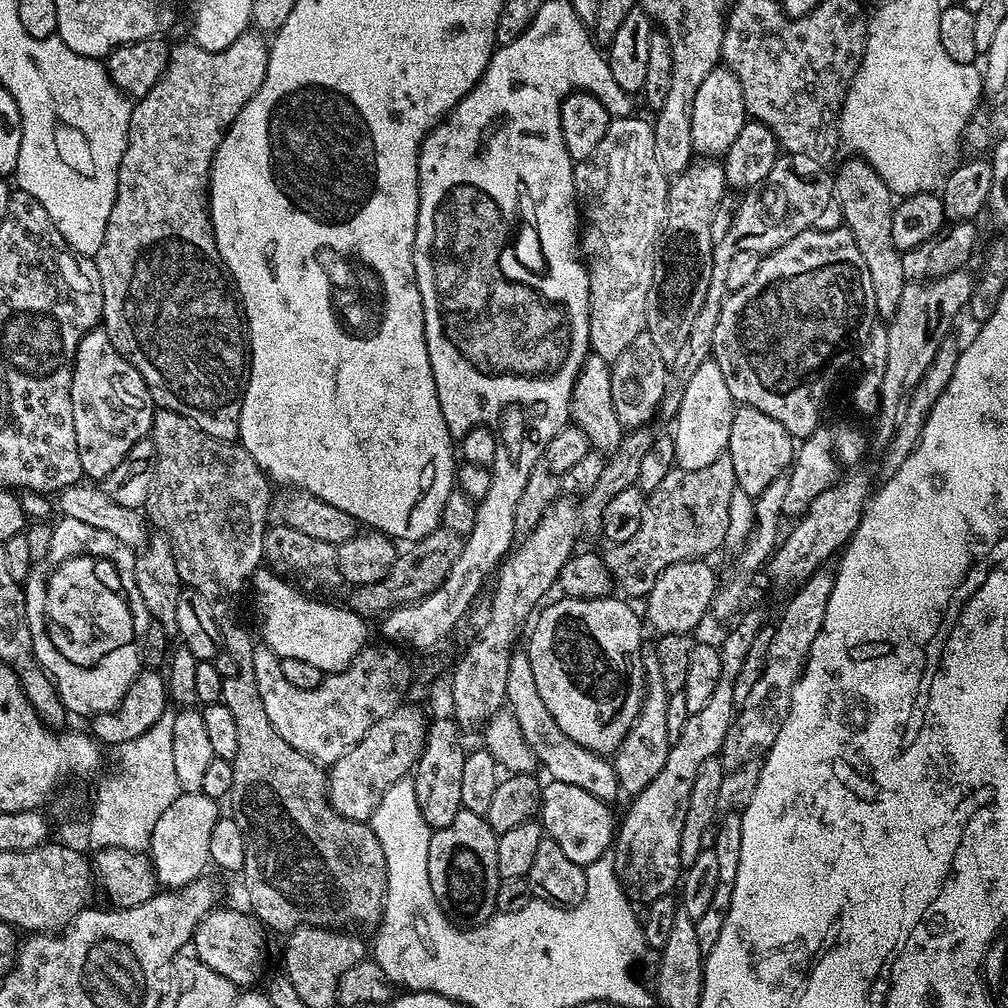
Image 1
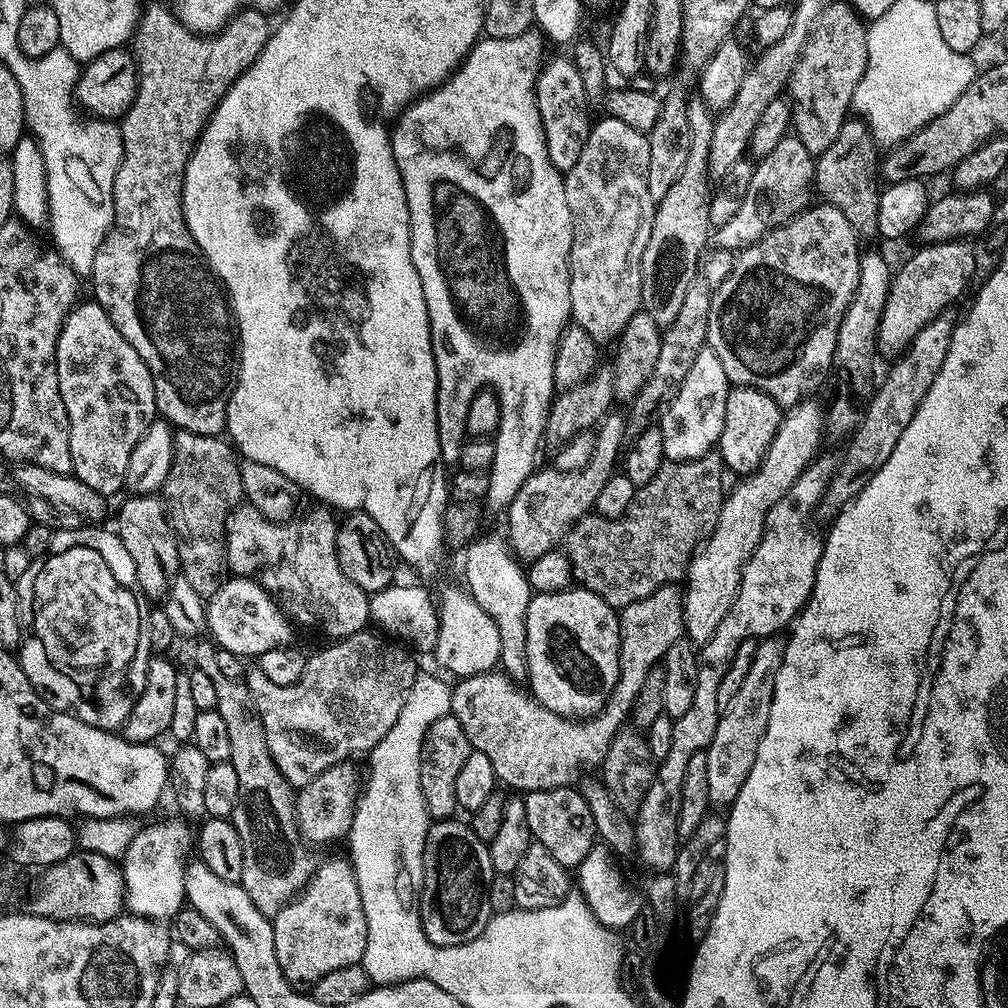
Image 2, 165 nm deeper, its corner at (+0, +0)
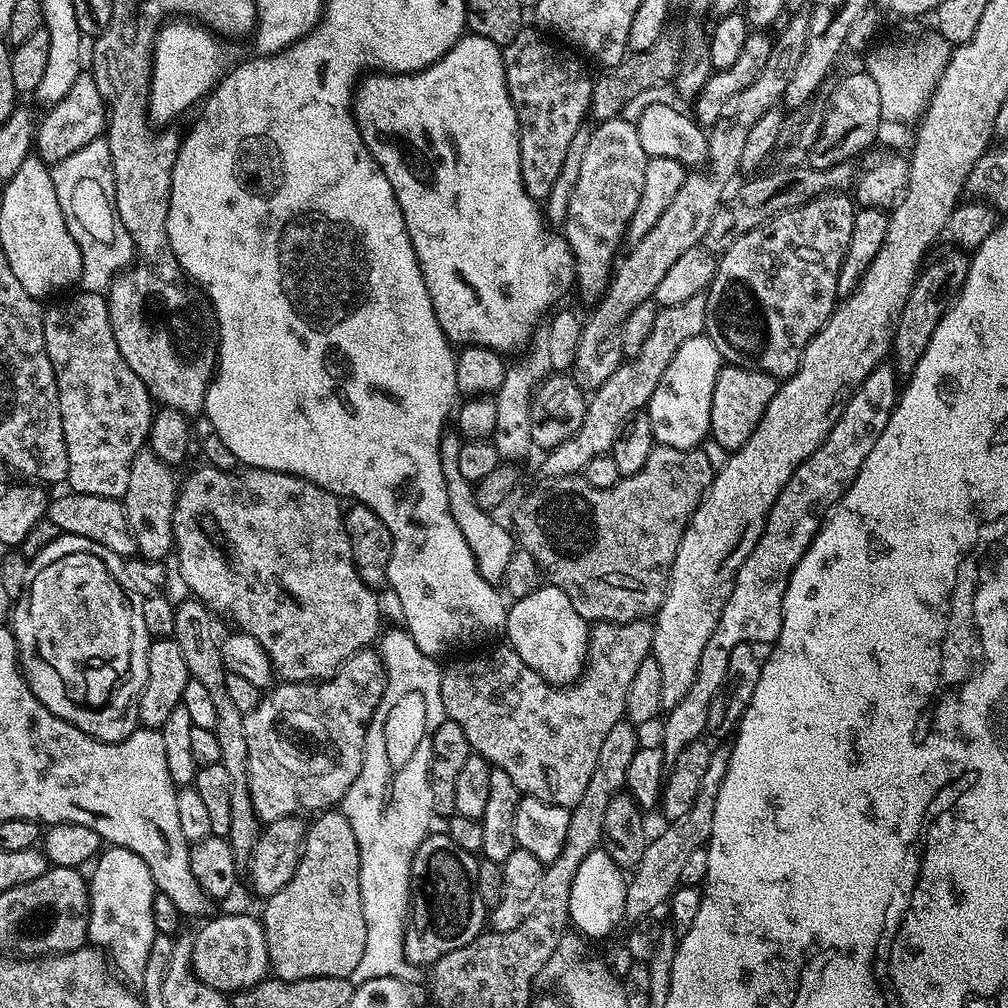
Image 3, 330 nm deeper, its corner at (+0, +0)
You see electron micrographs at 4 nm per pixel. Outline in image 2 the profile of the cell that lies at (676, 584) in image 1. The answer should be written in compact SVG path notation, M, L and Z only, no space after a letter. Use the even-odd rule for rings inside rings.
M668 584L664 588L658 589L654 594L650 594L646 598L642 598L639 602L630 602L626 607L619 609L618 612L620 618L620 657L618 658L618 682L614 682L614 690L608 695L608 700L599 712L586 716L583 718L569 718L566 716L559 716L554 714L550 710L546 710L546 706L542 706L532 695L531 691L527 687L519 688L520 684L515 679L507 674L503 670L493 670L490 672L483 672L482 674L474 674L473 676L465 676L457 679L455 683L451 685L452 689L452 710L451 715L454 718L458 718L458 722L462 722L462 730L466 730L466 738L472 744L473 752L481 752L486 754L486 758L490 758L490 762L494 766L494 774L497 781L501 785L509 784L512 790L515 790L520 794L527 794L529 792L537 792L538 790L554 790L555 788L567 788L575 785L576 779L579 778L583 772L592 772L603 765L606 754L610 750L610 746L614 742L614 738L619 732L629 723L632 715L632 707L634 706L634 698L638 698L638 694L642 690L642 686L646 686L646 678L650 674L652 668L657 667L663 661L666 650L670 650L670 646L674 646L676 640L681 639L685 635L684 630L684 598L681 589L676 584Z

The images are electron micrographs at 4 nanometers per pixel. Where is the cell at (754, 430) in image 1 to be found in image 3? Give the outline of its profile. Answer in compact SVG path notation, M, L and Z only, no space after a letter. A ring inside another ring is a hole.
M721 367L718 382L714 382L714 398L710 402L708 430L711 439L729 450L741 448L751 436L755 436L758 422L766 414L766 406L772 404L777 394L778 380L775 376L759 372L756 368Z

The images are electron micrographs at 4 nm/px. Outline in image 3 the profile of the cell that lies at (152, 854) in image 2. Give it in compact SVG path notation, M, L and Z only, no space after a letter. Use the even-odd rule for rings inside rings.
M115 846L105 847L99 853L94 874L88 880L88 940L106 953L107 959L114 965L115 971L132 986L143 985L146 958L150 958L150 946L158 935L152 913L152 903L156 893L154 878L146 866L146 862L142 862L142 858L138 858L138 854Z

